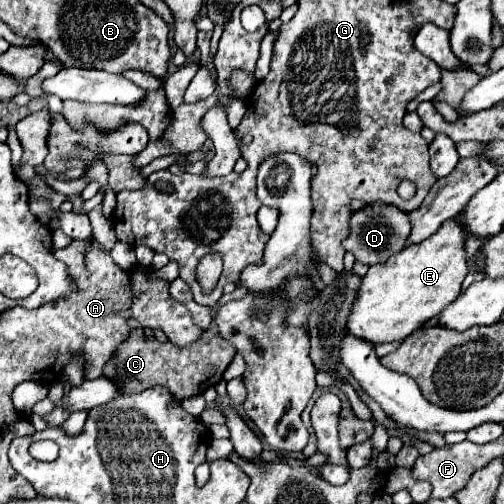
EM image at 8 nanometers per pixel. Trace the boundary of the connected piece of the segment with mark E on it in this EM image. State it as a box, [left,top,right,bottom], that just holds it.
[347,219,469,345]

